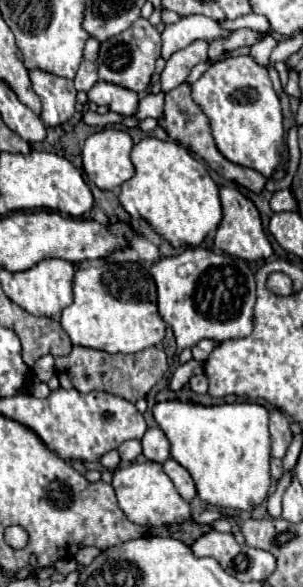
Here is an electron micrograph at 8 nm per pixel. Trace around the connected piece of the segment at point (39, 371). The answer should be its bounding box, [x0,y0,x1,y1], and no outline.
[31,356,55,382]

